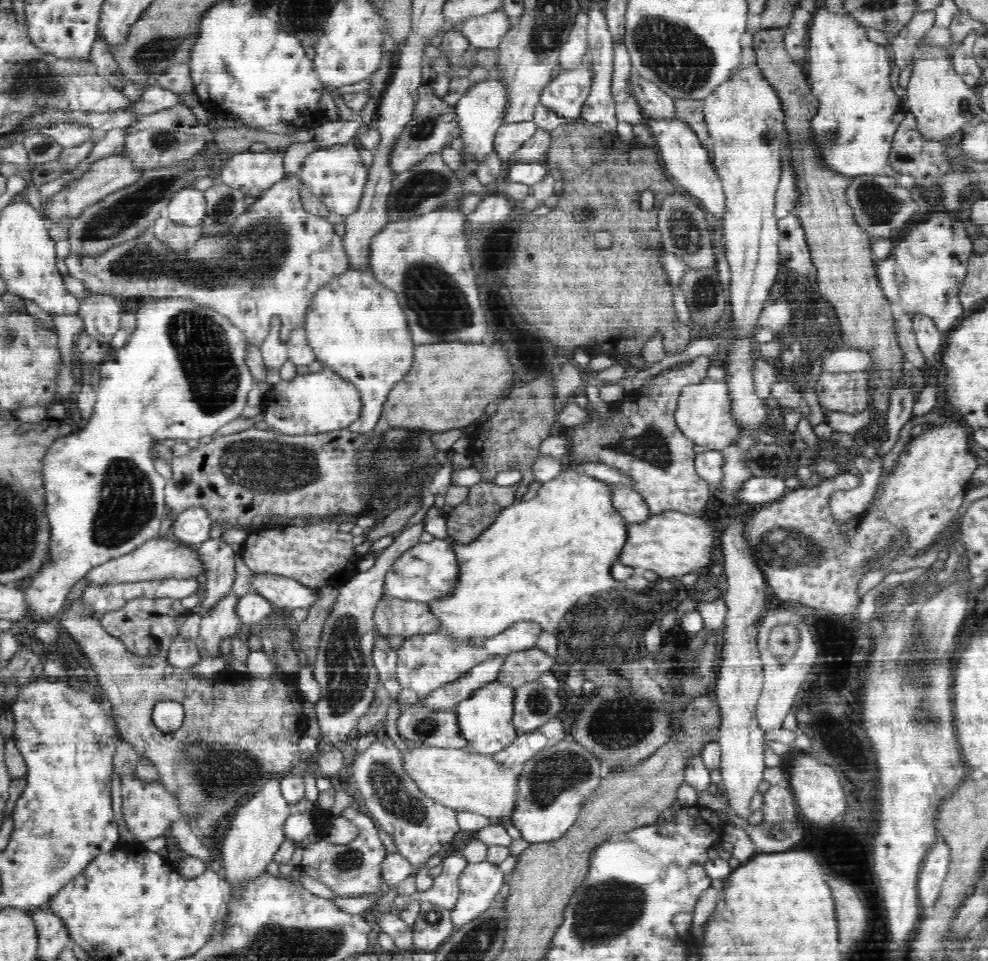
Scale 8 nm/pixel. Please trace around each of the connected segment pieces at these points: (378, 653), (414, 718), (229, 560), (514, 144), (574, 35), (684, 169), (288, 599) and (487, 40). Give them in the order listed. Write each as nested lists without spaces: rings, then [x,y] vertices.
[[[378,637],[372,658],[378,669],[382,686],[392,698],[398,698],[403,686],[398,680],[396,650],[390,647],[387,639],[388,637]]]
[[[414,706],[396,718],[399,736],[411,745],[457,748],[465,747],[459,735],[455,712],[428,710]]]
[[[218,537],[205,540],[200,546],[200,555],[204,559],[204,565],[208,569],[206,585],[200,592],[200,602],[197,609],[202,618],[214,611],[218,602],[222,602],[234,584],[234,556],[237,552],[237,545]]]
[[[533,120],[530,122],[506,125],[506,127],[502,126],[498,132],[493,150],[495,150],[505,164],[508,164],[513,152],[517,148],[520,148],[528,139],[532,138],[538,131],[538,127],[536,127]]]
[[[580,12],[576,14],[576,20],[570,27],[567,41],[562,45],[559,56],[559,65],[565,70],[569,68],[578,68],[578,64],[573,65],[574,62],[578,62],[588,50],[587,46],[587,14]]]
[[[647,117],[645,127],[658,142],[663,166],[684,190],[699,198],[701,204],[716,218],[723,216],[724,195],[721,182],[713,167],[710,152],[704,148],[691,124],[680,117]]]
[[[252,571],[248,576],[249,591],[272,605],[287,610],[306,608],[316,600],[316,591],[300,586],[291,578],[266,571]]]
[[[504,5],[476,16],[467,18],[464,33],[470,44],[480,48],[495,48],[500,39],[509,31],[512,25],[504,10]]]

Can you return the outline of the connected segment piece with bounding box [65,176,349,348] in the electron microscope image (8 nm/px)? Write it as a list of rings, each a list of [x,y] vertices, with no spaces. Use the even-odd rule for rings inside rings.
[[[299,177],[284,178],[271,184],[268,188],[262,189],[259,195],[255,197],[254,202],[234,220],[219,233],[212,233],[211,235],[202,235],[198,237],[190,246],[185,249],[176,249],[170,247],[168,243],[158,239],[154,234],[153,227],[140,229],[140,232],[131,239],[122,241],[121,243],[112,245],[107,248],[102,254],[96,256],[76,256],[74,254],[69,254],[65,258],[66,266],[69,270],[69,276],[81,280],[84,286],[94,295],[110,296],[110,297],[131,297],[135,296],[138,298],[151,298],[151,299],[168,299],[168,298],[178,298],[178,299],[190,299],[196,305],[206,305],[207,307],[214,308],[215,311],[224,314],[234,322],[235,326],[242,328],[246,334],[246,339],[252,347],[260,347],[264,341],[270,336],[270,319],[273,316],[278,316],[282,322],[282,328],[278,332],[278,339],[280,342],[286,343],[290,336],[302,328],[303,322],[303,312],[307,307],[307,300],[310,295],[322,284],[325,283],[334,273],[342,272],[344,269],[348,268],[349,260],[348,253],[346,253],[346,247],[344,247],[343,238],[339,236],[334,231],[334,225],[325,217],[314,216],[309,212],[305,211],[301,200],[299,199],[299,188],[302,186],[299,181]]]

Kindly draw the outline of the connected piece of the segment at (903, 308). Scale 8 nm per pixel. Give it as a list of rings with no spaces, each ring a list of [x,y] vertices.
[[[945,212],[931,213],[928,220],[918,223],[914,230],[908,232],[905,240],[895,242],[890,258],[878,262],[878,278],[886,297],[892,301],[895,318],[908,312],[926,313],[936,321],[940,335],[949,336],[966,317],[959,294],[967,273],[967,256],[971,250],[972,235],[967,227],[967,221],[956,215],[947,216]]]

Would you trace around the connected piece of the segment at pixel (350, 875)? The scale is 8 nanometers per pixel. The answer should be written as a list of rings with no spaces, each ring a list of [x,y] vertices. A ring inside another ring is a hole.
[[[318,802],[311,804],[310,812],[314,817],[316,836],[302,848],[304,854],[300,865],[303,866],[303,870],[338,898],[376,898],[378,894],[387,890],[382,871],[387,851],[386,846],[382,844],[377,822],[369,814],[359,812],[351,806],[342,808],[334,816],[329,809],[323,810]],[[338,818],[353,821],[363,831],[360,838],[349,844],[335,844],[327,840],[327,830]]]

